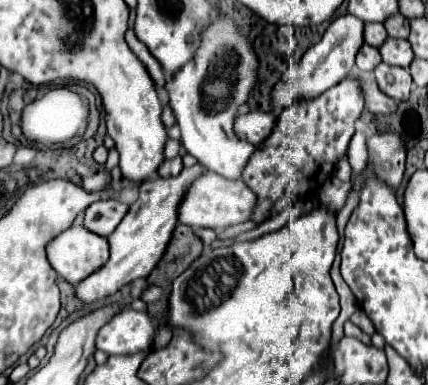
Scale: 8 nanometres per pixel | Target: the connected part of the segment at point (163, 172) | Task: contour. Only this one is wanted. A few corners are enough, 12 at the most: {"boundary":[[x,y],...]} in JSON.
{"boundary":[[182,158],[164,160],[158,168],[162,178],[178,176]]}

